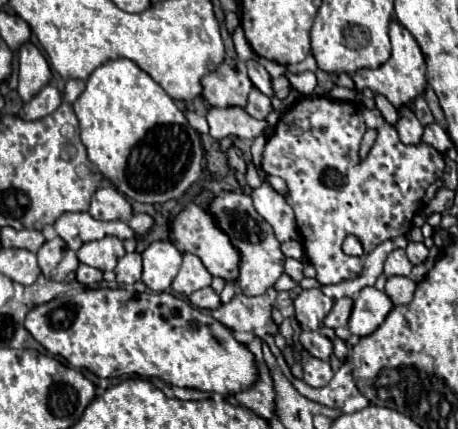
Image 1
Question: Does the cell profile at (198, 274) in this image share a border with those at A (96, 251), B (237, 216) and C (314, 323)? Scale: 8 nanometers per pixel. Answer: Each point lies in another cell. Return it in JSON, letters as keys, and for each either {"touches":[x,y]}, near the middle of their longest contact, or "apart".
{"A":"apart","B":"apart","C":"apart"}

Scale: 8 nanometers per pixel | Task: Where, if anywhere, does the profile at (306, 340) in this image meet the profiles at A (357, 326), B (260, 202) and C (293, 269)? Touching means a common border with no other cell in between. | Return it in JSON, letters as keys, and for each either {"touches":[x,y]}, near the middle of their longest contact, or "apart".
{"A":"apart","B":"apart","C":"apart"}

